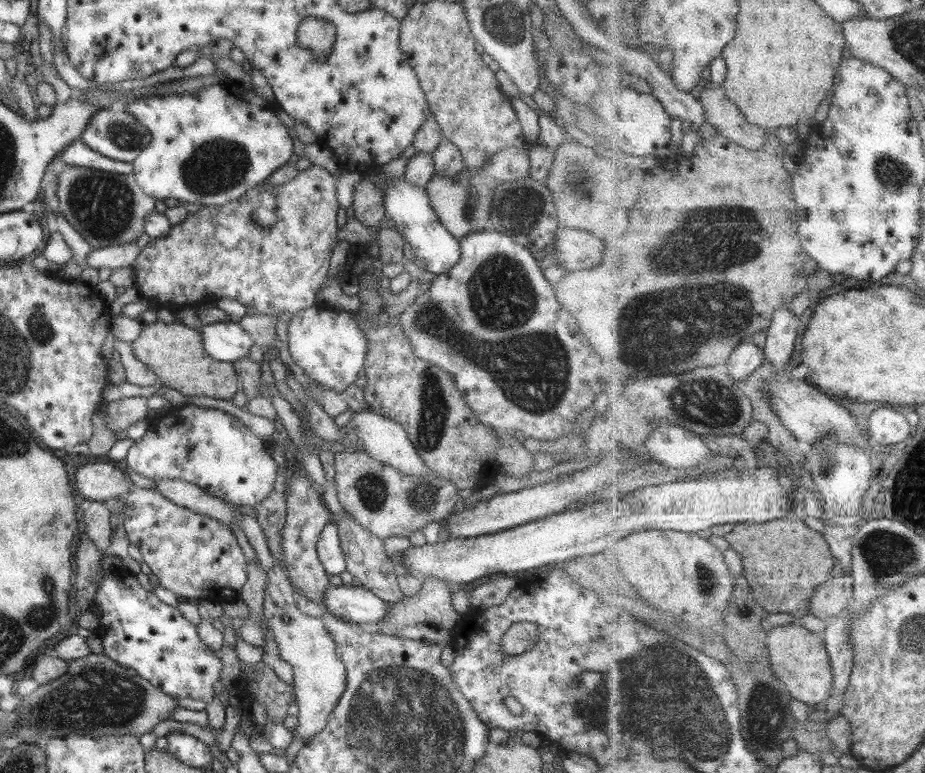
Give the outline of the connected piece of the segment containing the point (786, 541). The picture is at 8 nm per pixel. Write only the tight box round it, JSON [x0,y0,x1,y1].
[724,516,837,620]

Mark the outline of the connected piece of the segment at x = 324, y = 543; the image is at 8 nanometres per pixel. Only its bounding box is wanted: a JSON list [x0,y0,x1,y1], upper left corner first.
[316,520,345,574]

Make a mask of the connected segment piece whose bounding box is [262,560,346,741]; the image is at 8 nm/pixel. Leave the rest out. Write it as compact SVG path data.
M274 561L272 569L266 572L267 586L264 588L264 597L262 602L262 618L268 626L273 640L278 648L278 655L287 664L291 665L293 678L293 693L295 696L295 704L297 704L298 716L297 726L292 730L292 739L300 739L307 741L311 739L317 732L326 726L327 716L331 714L337 700L341 698L343 690L346 686L345 668L343 663L335 657L335 643L331 633L322 624L321 618L308 616L295 607L296 598L294 586L287 576L286 572L278 565L278 561Z

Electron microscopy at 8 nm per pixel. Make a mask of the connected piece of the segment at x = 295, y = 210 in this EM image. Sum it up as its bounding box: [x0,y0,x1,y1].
[130,166,338,315]

